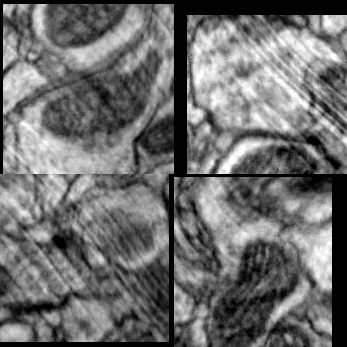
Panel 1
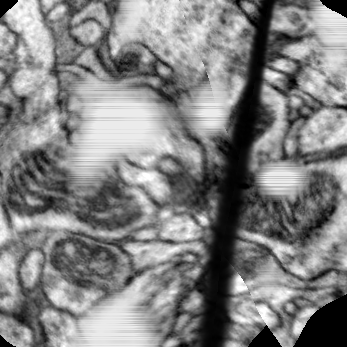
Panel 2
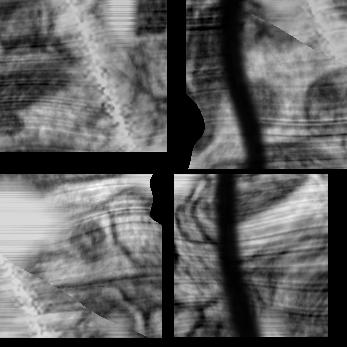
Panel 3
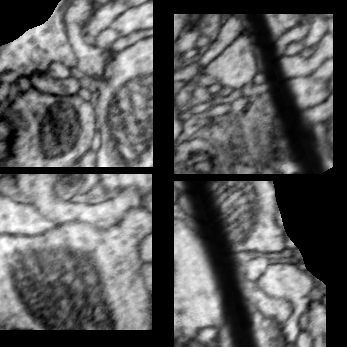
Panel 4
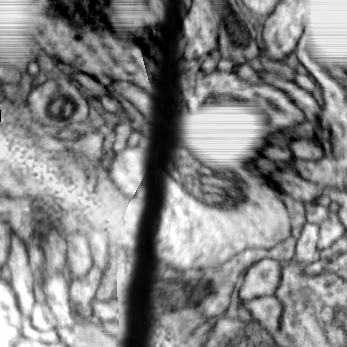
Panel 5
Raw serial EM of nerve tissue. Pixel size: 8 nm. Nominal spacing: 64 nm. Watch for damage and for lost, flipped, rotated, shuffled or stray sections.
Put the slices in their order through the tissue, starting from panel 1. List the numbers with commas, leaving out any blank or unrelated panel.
1, 2, 3, 4, 5

